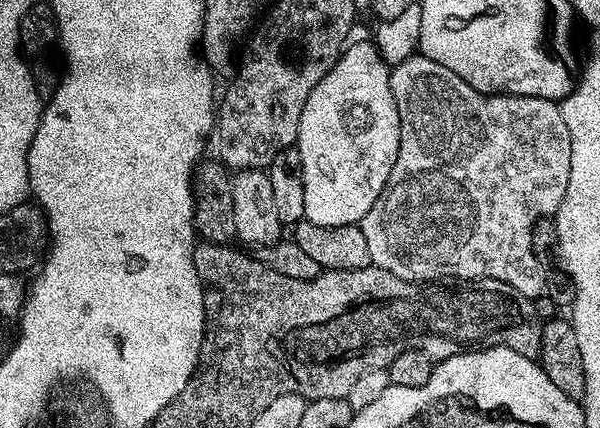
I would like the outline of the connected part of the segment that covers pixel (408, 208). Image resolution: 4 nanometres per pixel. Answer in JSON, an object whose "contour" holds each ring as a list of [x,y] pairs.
{"contour":[[[416,53],[410,55],[405,61],[394,64],[390,68],[391,88],[393,89],[393,101],[397,101],[397,113],[399,114],[399,124],[401,125],[401,145],[397,149],[397,161],[393,161],[393,173],[389,173],[389,181],[385,181],[385,189],[381,189],[381,193],[377,197],[377,201],[373,205],[373,209],[369,209],[369,213],[365,213],[362,221],[362,229],[365,233],[365,241],[369,244],[369,257],[372,264],[381,269],[385,269],[389,273],[393,273],[397,277],[401,277],[410,283],[434,283],[436,281],[474,281],[476,279],[490,279],[492,284],[502,285],[512,291],[521,293],[529,300],[537,298],[545,291],[547,287],[548,272],[544,271],[543,266],[537,261],[537,257],[533,253],[533,229],[535,222],[539,219],[554,217],[558,211],[561,201],[565,201],[565,189],[569,189],[569,165],[571,164],[571,142],[569,141],[569,128],[565,126],[565,117],[561,113],[559,103],[554,99],[542,99],[541,97],[529,97],[528,95],[505,95],[502,93],[487,94],[477,89],[473,89],[473,85],[469,85],[465,81],[461,81],[461,77],[457,77],[457,73],[449,73],[449,69],[445,69],[445,65],[437,65],[437,61],[433,61],[427,55]]]}

